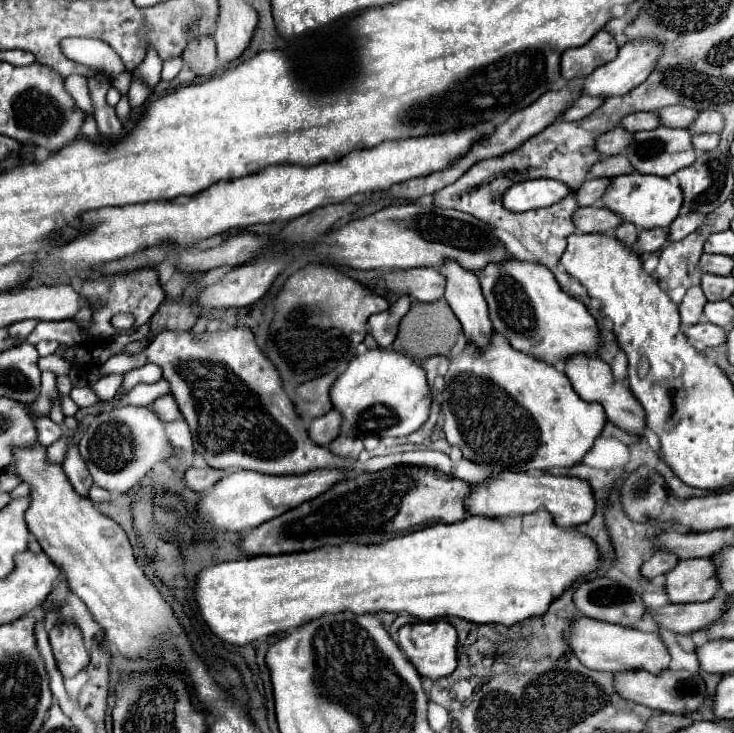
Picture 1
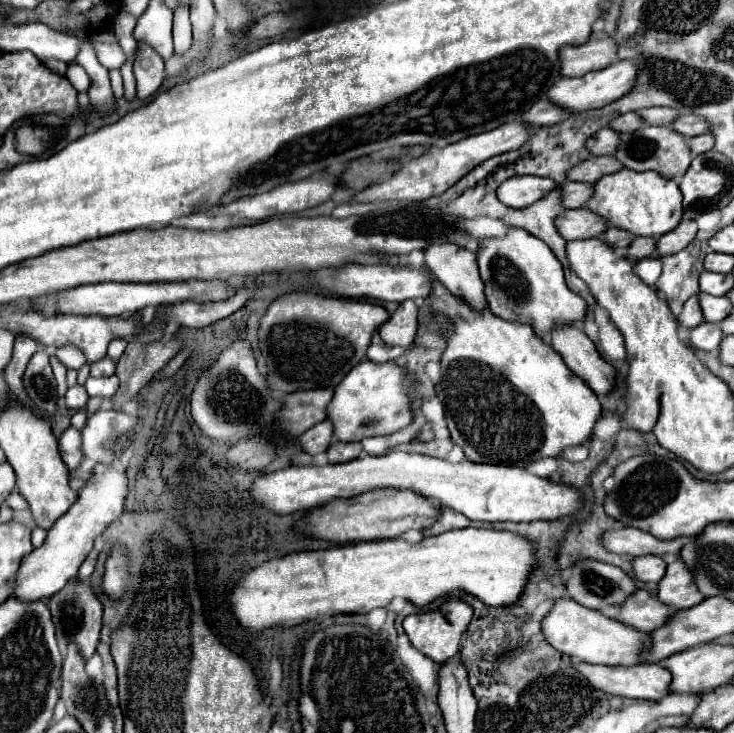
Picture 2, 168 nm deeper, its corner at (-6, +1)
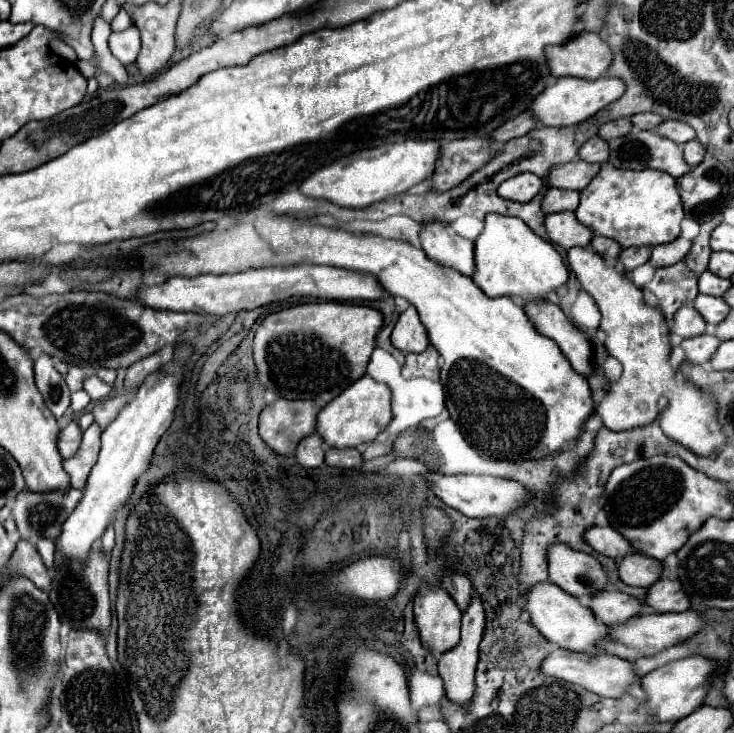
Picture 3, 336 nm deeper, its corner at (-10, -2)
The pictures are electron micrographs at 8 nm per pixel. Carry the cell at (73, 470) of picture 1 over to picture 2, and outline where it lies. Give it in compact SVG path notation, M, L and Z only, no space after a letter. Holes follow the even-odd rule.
M68 428L64 434L62 434L62 438L60 438L60 442L58 442L60 446L60 454L62 454L62 460L64 460L64 464L68 466L68 470L76 470L76 466L80 466L80 462L82 462L82 450L80 450L80 430L76 430L76 428Z

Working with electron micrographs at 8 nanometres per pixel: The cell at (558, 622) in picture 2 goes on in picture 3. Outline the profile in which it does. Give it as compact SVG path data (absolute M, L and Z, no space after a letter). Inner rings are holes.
M554 583L544 585L532 585L526 593L526 613L530 617L530 623L552 643L556 643L562 649L568 651L580 651L580 653L596 653L596 643L606 637L608 629L604 623L598 623L596 617L588 607L584 607L576 597L570 593L564 593Z

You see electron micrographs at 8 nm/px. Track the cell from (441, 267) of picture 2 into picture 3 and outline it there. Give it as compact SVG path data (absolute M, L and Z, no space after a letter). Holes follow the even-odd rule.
M424 221L420 231L420 243L426 255L440 265L458 269L462 275L472 275L474 271L474 243L460 237L450 223Z

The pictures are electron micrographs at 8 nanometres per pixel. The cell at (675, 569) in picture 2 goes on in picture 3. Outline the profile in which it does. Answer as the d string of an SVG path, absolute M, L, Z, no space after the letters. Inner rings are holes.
M658 579L646 591L644 601L656 613L670 613L670 611L686 611L690 607L690 599L682 591L678 581L672 579Z

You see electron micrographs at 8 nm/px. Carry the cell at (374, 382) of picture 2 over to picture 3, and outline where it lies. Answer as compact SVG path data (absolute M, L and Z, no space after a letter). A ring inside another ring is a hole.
M364 375L356 383L352 383L348 389L344 389L336 399L332 399L318 413L316 433L320 433L320 437L324 439L328 447L348 449L348 447L358 447L360 443L374 441L376 435L386 429L390 419L392 419L390 387L386 383L374 381L370 375Z

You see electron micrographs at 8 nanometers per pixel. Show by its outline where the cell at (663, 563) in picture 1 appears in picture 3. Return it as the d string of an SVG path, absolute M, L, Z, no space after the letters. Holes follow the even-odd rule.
M632 553L618 561L618 575L622 581L634 579L634 581L624 581L626 585L648 589L652 583L656 583L660 579L662 563L652 557L644 557L642 553Z

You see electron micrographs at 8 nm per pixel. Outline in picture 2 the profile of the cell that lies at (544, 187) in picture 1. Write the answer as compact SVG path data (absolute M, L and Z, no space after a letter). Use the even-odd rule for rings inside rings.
M514 176L508 178L498 188L498 198L502 204L510 208L528 208L536 204L540 198L544 198L548 192L558 188L556 182L550 178L538 178L538 176Z

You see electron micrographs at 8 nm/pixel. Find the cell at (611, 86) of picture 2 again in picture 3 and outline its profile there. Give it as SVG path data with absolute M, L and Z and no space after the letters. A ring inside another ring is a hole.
M560 77L560 79L556 79L554 85L544 89L544 93L540 93L540 97L536 97L530 113L536 113L536 119L544 127L570 127L570 125L578 125L578 123L590 119L594 113L598 113L600 109L604 109L606 105L610 105L612 101L622 97L624 91L626 91L624 81L620 81L616 77L600 77L596 81L578 79L578 77Z

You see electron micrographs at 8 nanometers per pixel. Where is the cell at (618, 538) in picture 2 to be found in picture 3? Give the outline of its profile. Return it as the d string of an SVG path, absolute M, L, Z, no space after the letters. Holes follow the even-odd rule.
M610 525L606 527L590 527L584 531L584 541L598 551L600 555L612 557L612 559L622 559L626 553L632 553L634 549L630 547L630 543Z

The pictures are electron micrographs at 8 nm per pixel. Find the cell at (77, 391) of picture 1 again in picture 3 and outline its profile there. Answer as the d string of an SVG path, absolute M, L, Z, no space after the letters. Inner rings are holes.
M76 391L76 393L72 393L72 405L70 405L72 411L82 413L88 403L90 403L90 395L88 395L86 391Z

